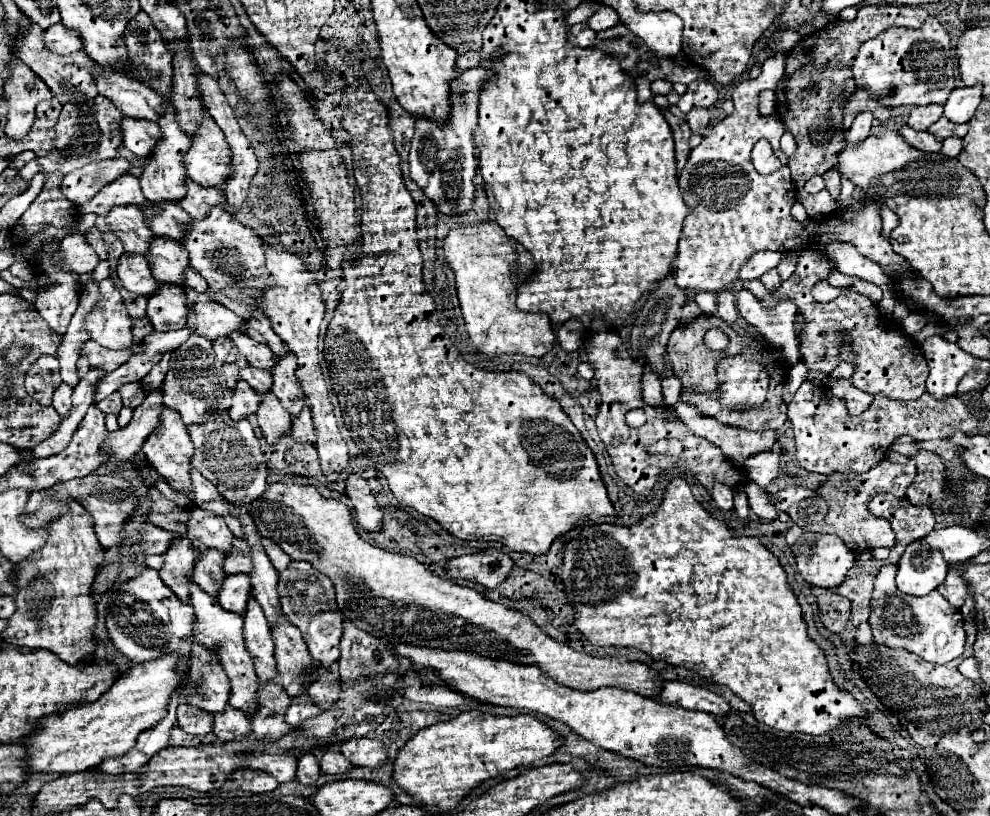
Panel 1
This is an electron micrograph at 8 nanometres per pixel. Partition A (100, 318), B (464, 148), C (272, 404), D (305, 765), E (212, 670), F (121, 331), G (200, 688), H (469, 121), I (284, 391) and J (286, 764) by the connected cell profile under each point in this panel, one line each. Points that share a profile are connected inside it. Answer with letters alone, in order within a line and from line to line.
A F
B H
C
D
E G
I
J

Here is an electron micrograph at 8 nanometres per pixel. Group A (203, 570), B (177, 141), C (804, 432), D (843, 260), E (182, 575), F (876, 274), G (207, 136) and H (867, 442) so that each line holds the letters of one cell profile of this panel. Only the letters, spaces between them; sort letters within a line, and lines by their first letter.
A
B
C H
D F
E
G

